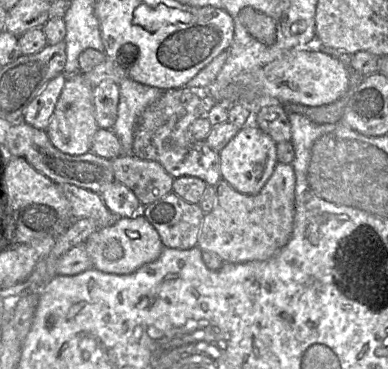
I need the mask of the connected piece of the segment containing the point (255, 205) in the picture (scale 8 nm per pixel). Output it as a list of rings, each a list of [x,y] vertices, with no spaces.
[[[278,162],[271,177],[256,195],[234,190],[223,179],[215,186],[213,210],[204,215],[197,246],[212,252],[224,263],[265,261],[275,256],[289,242],[295,217],[295,183],[293,166]]]

